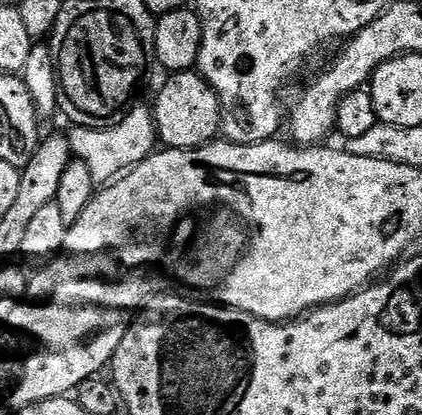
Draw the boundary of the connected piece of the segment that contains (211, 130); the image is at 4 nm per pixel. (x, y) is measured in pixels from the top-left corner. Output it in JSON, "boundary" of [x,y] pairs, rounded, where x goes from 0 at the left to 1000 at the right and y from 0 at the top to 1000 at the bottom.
{"boundary":[[[464,171],[412,176],[396,190],[365,251],[377,347],[403,359],[467,359],[514,337],[526,311],[526,265],[517,229],[491,195]]]}

